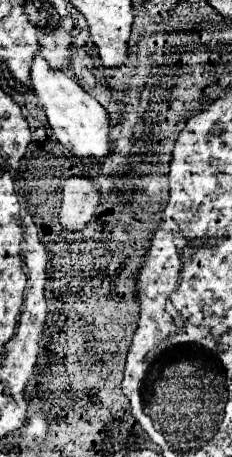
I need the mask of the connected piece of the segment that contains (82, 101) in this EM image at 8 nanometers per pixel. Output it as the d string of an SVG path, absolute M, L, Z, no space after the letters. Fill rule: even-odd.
M34 58L32 86L34 86L34 94L40 100L40 106L46 112L46 118L50 122L56 140L66 150L70 150L72 156L96 158L98 162L104 162L104 158L112 154L108 112L102 108L102 104L98 104L92 96L88 96L88 92L84 92L70 76L66 76L62 70L50 70L44 58Z

